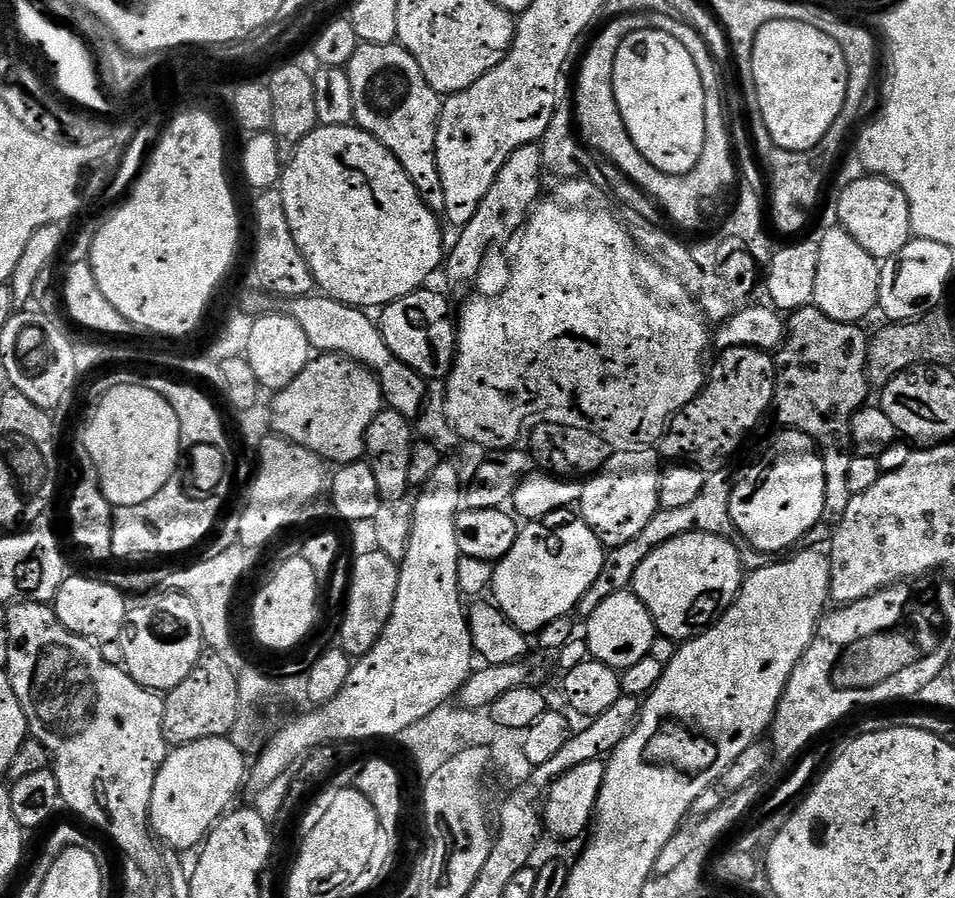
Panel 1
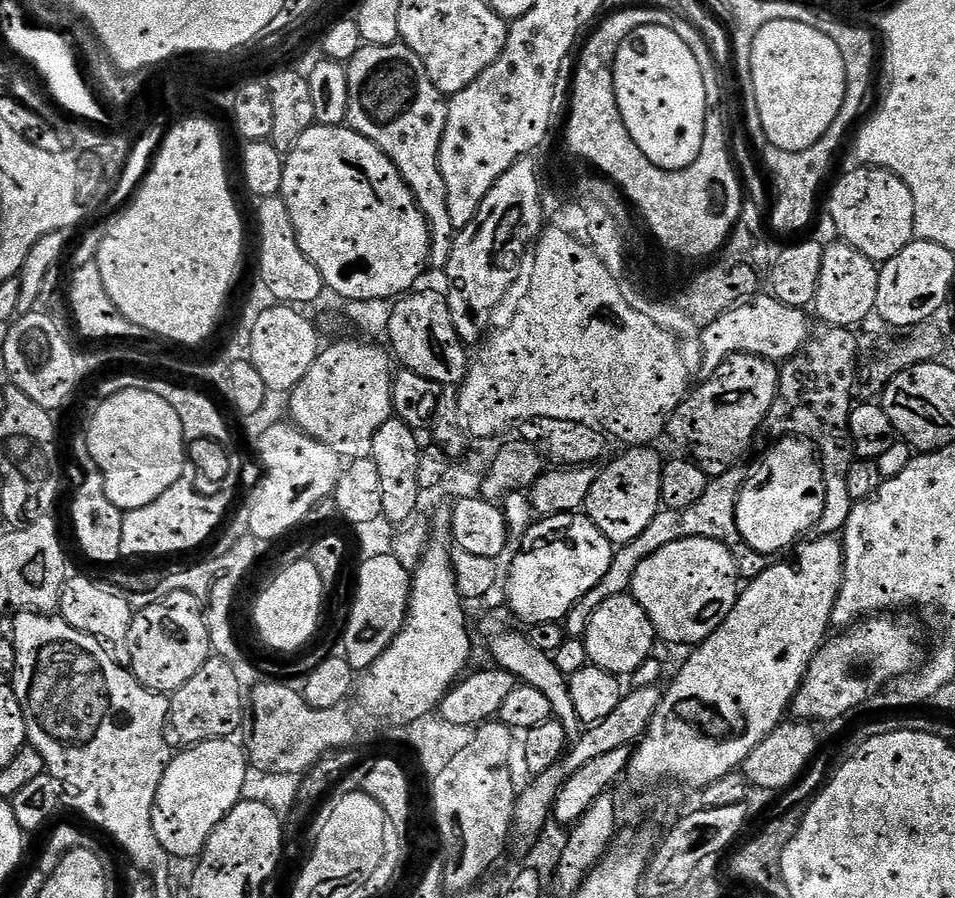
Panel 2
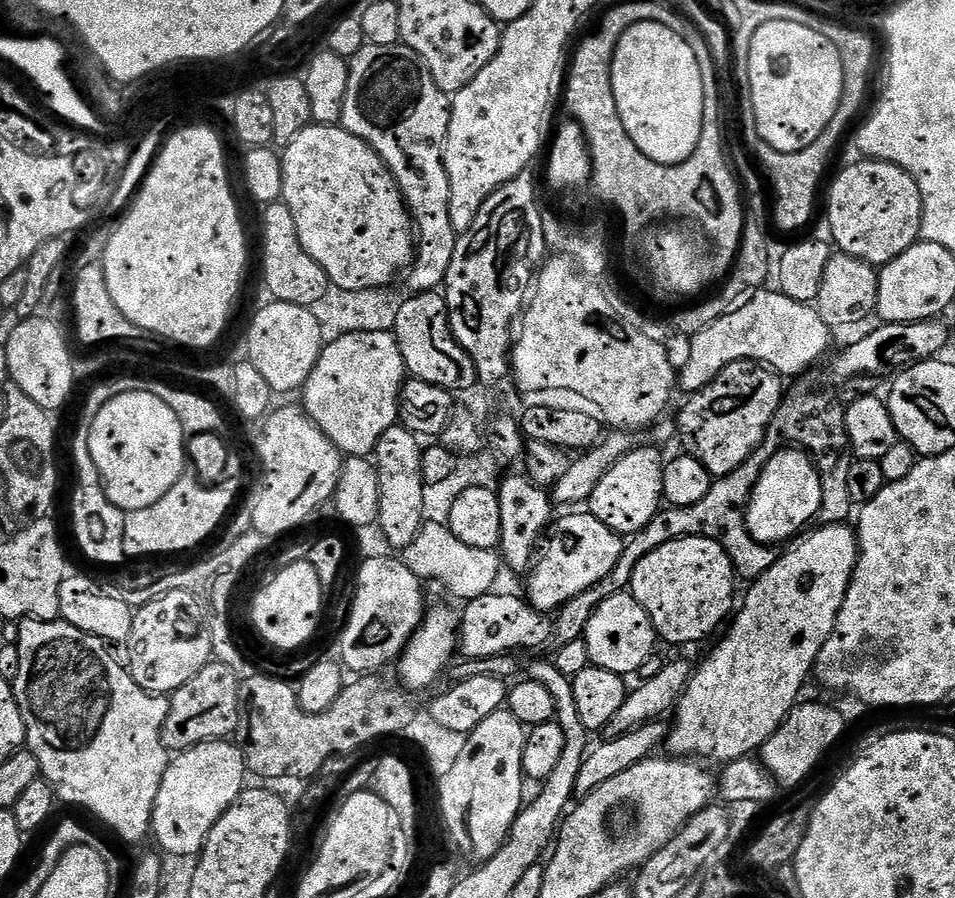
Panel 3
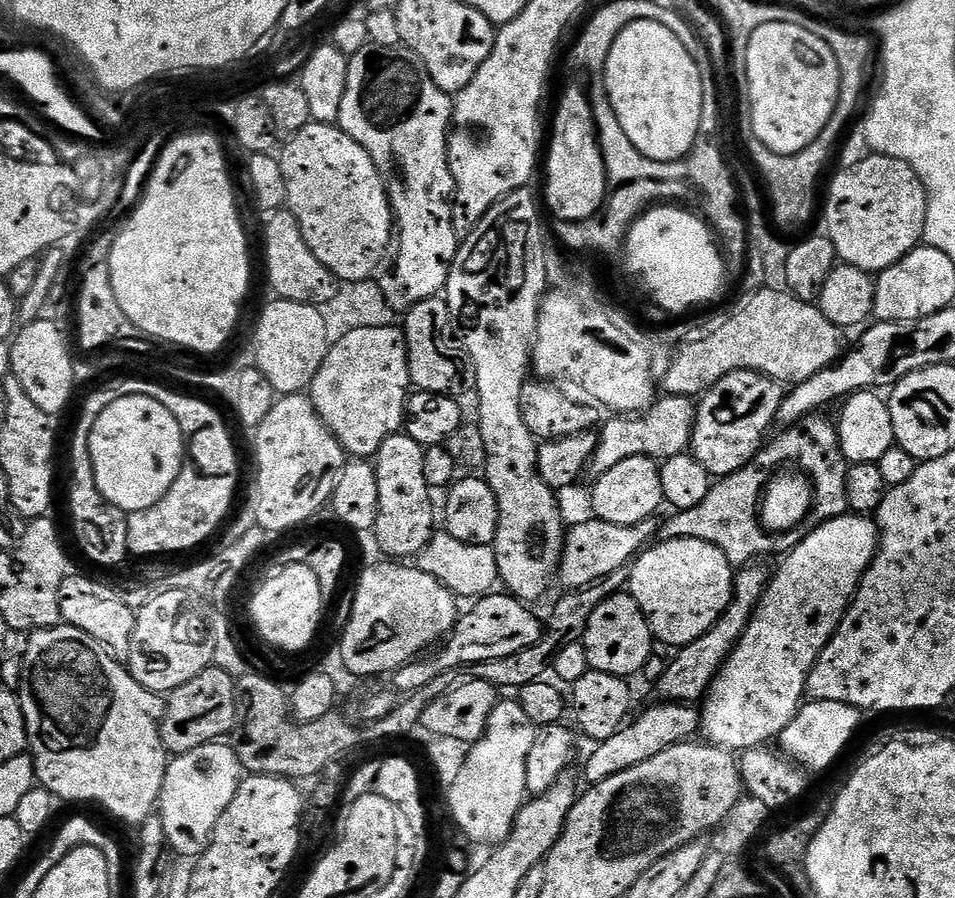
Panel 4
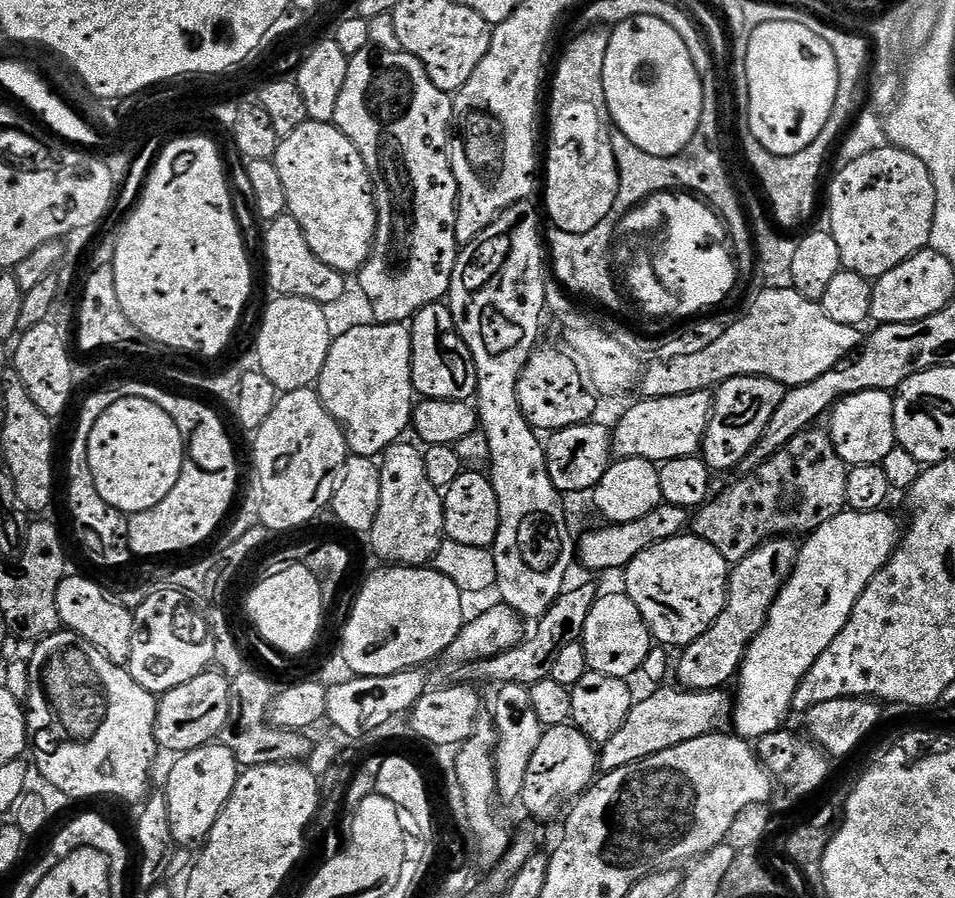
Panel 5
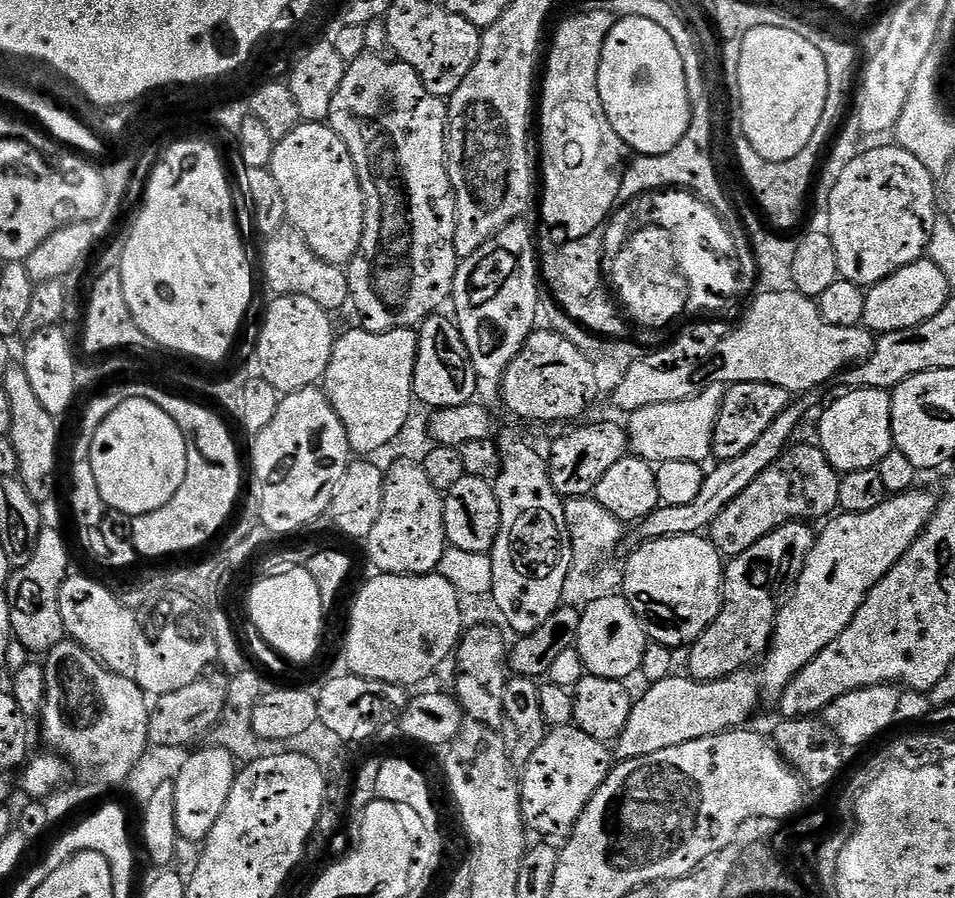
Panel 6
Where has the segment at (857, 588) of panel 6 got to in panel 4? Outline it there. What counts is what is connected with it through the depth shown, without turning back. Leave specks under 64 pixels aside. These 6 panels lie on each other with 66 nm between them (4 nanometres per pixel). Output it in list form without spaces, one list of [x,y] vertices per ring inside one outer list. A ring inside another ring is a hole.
[[[845,514],[825,524],[815,525],[803,542],[779,561],[780,569],[771,573],[758,606],[742,638],[728,660],[720,668],[702,701],[700,732],[703,739],[718,748],[745,750],[767,745],[775,741],[790,726],[802,701],[806,696],[808,676],[820,656],[820,651],[830,642],[830,638],[840,625],[840,619],[848,611],[856,587],[866,570],[872,565],[880,547],[880,529],[875,519],[864,514]]]

